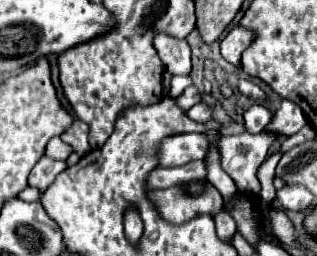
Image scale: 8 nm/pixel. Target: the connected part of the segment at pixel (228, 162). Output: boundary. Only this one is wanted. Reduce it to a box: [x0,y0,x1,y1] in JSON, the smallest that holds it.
[218,131,278,195]

